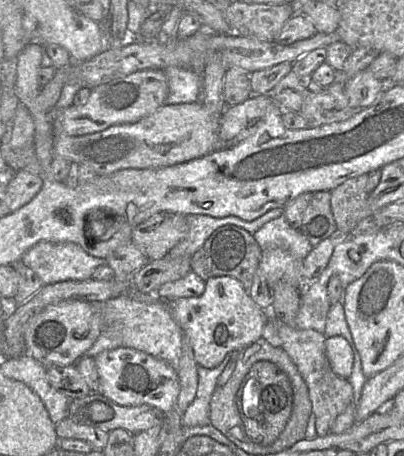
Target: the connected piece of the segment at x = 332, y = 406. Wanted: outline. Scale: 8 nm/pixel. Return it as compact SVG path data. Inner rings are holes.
M269 317L269 320L277 321L276 329L282 341L282 348L289 355L298 368L308 387L309 398L312 404L312 413L316 418L326 420L329 424L340 415L353 400L353 389L347 379L338 377L332 370L326 356L324 333L315 330L299 330L288 326L286 323Z

